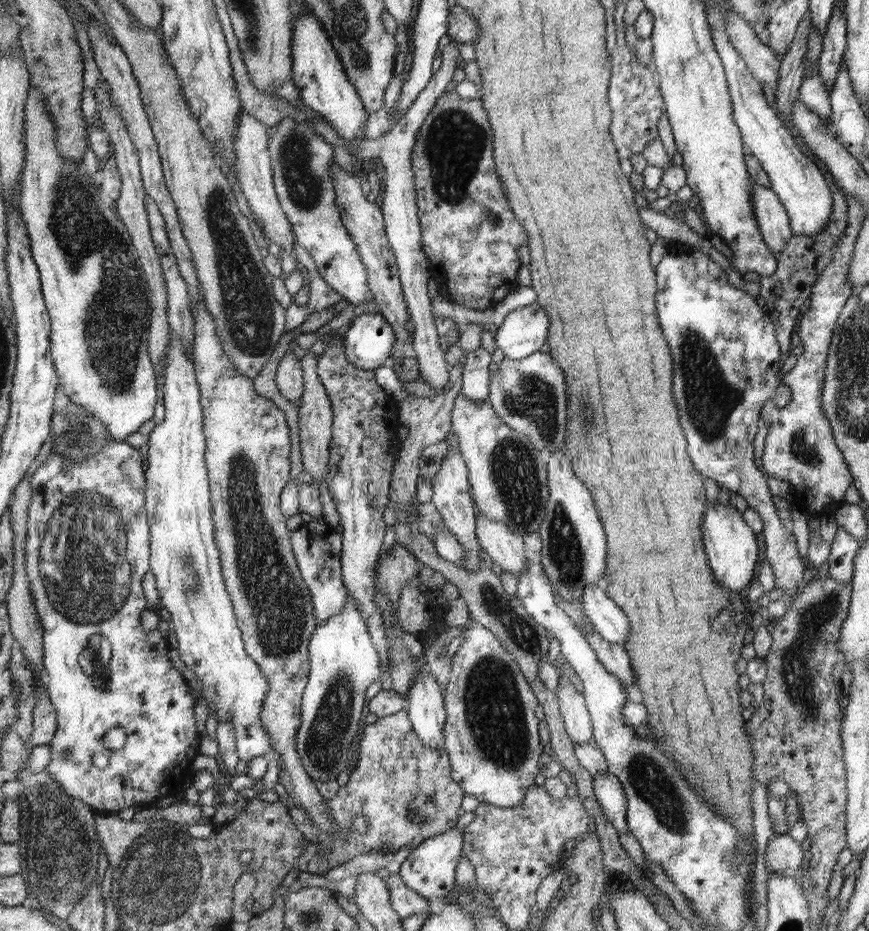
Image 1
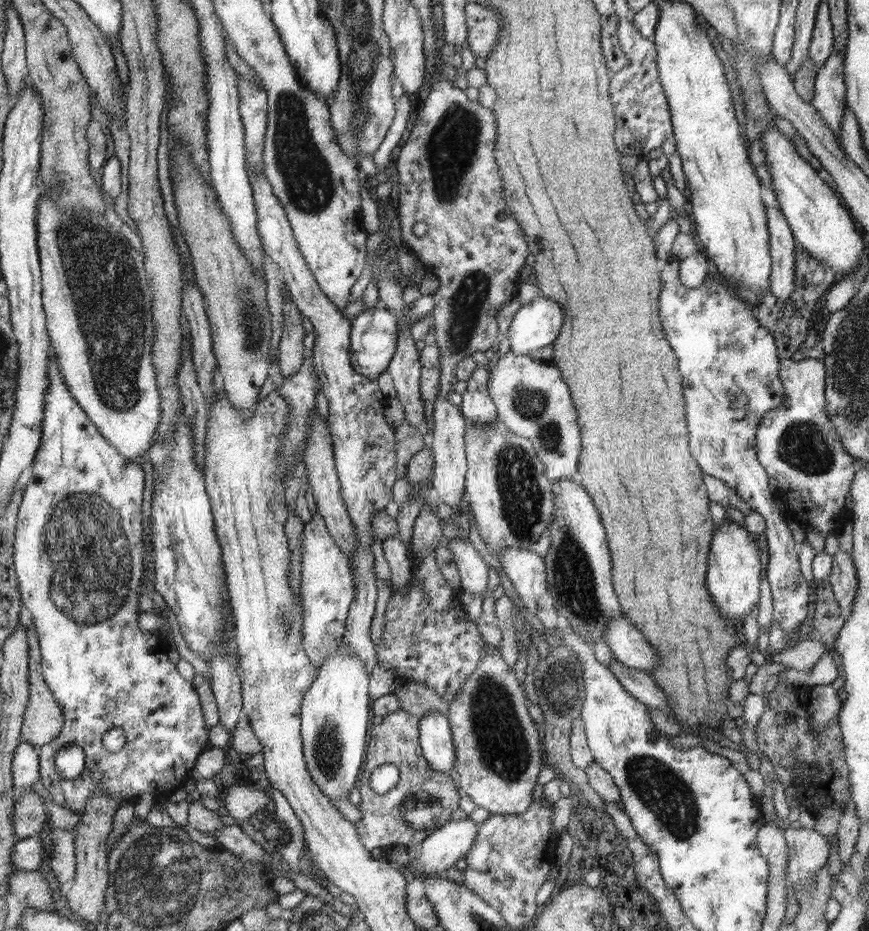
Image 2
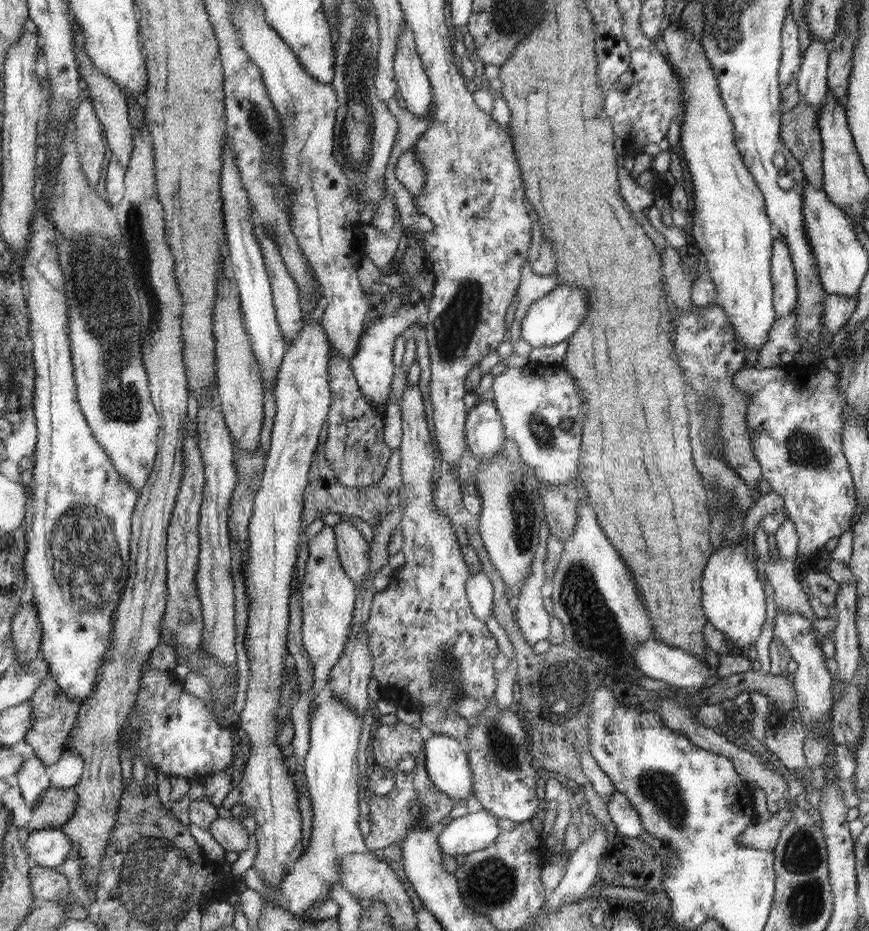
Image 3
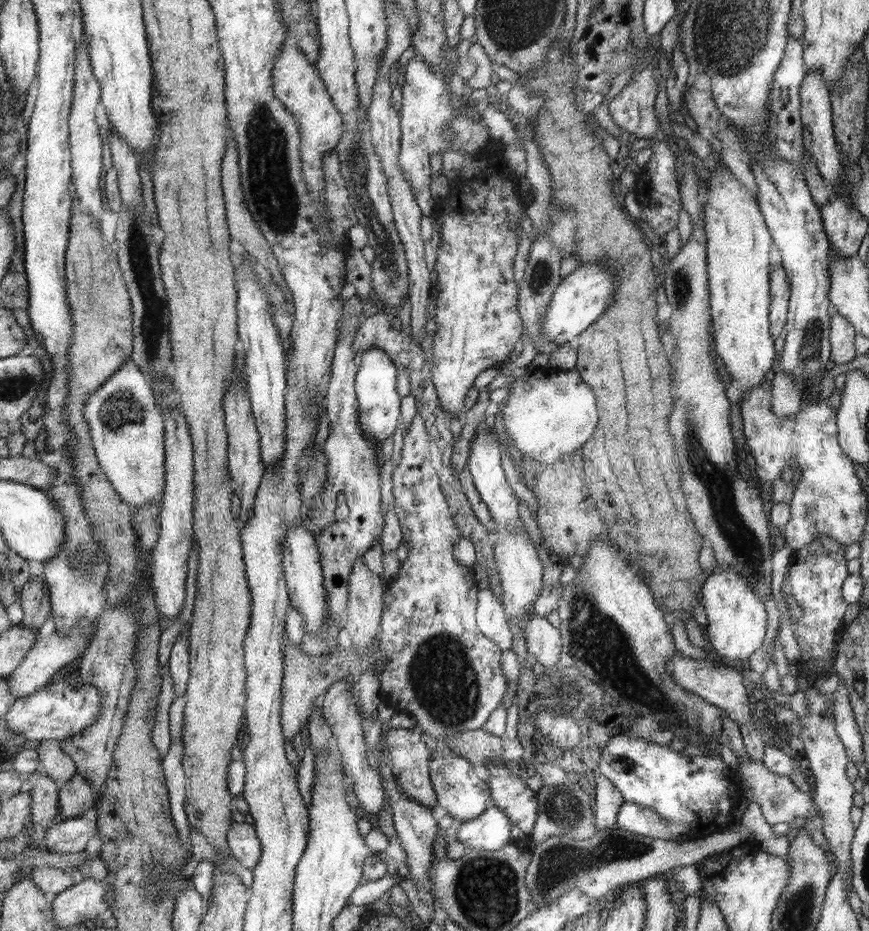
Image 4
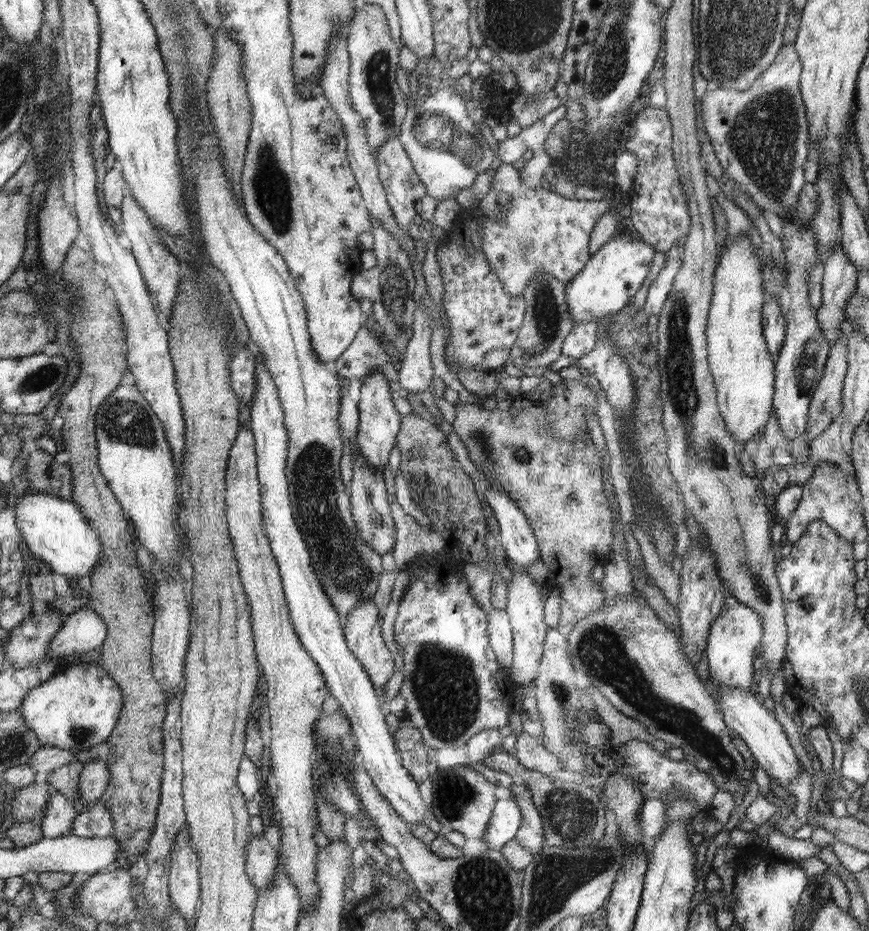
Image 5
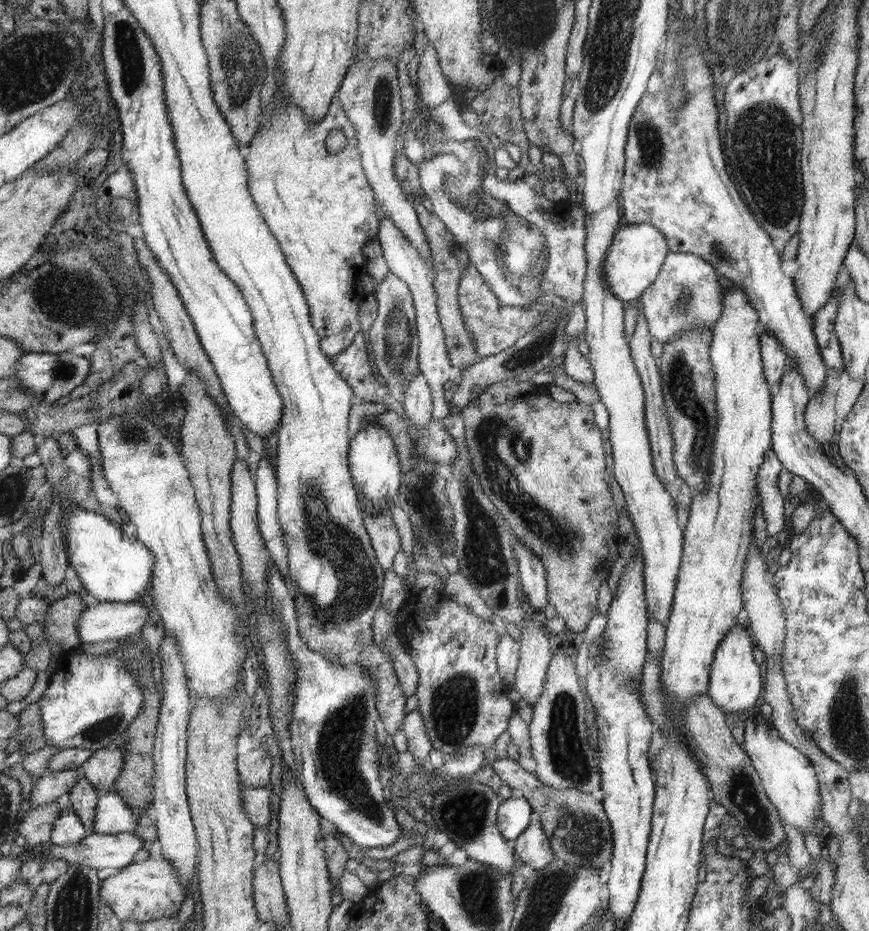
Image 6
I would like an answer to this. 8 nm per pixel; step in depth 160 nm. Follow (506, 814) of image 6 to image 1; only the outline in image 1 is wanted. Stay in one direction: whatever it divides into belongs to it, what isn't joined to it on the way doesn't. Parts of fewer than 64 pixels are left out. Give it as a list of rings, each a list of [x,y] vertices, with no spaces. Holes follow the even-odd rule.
[[[456,827],[424,840],[417,848],[413,848],[410,855],[400,867],[400,878],[416,894],[426,900],[436,900],[440,896],[450,896],[455,888],[455,870],[460,858],[464,855],[465,835]]]

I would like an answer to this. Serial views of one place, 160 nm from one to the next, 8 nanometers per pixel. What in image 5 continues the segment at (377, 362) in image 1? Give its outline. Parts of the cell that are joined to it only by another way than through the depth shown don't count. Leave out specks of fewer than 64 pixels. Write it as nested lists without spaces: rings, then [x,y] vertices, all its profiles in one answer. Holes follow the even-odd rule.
[[[374,372],[363,378],[358,405],[360,408],[360,425],[357,431],[359,451],[367,465],[383,472],[385,464],[388,463],[390,450],[396,444],[396,436],[399,435],[398,432],[401,432],[402,415],[395,407],[395,402],[392,402],[392,390],[382,372]]]

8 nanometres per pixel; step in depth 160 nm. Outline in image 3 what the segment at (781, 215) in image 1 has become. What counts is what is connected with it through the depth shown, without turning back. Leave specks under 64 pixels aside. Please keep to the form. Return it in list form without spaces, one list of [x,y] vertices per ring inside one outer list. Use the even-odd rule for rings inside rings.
[[[777,236],[773,242],[770,260],[771,282],[773,284],[773,308],[778,317],[794,312],[798,299],[796,272],[788,244]]]

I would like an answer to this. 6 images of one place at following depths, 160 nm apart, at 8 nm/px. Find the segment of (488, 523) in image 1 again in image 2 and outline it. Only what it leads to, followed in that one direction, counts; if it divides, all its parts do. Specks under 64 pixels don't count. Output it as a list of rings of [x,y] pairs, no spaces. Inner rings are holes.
[[[508,547],[501,552],[499,561],[527,612],[536,614],[538,599],[547,589],[546,565],[542,556],[530,549]]]

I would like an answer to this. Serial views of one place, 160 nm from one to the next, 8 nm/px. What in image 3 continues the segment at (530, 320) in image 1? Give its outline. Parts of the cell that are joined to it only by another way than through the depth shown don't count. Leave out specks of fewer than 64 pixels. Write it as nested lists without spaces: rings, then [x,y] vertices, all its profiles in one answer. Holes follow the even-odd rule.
[[[557,285],[554,291],[530,306],[527,315],[521,320],[521,339],[534,348],[554,346],[569,339],[586,316],[588,297],[584,289]]]

